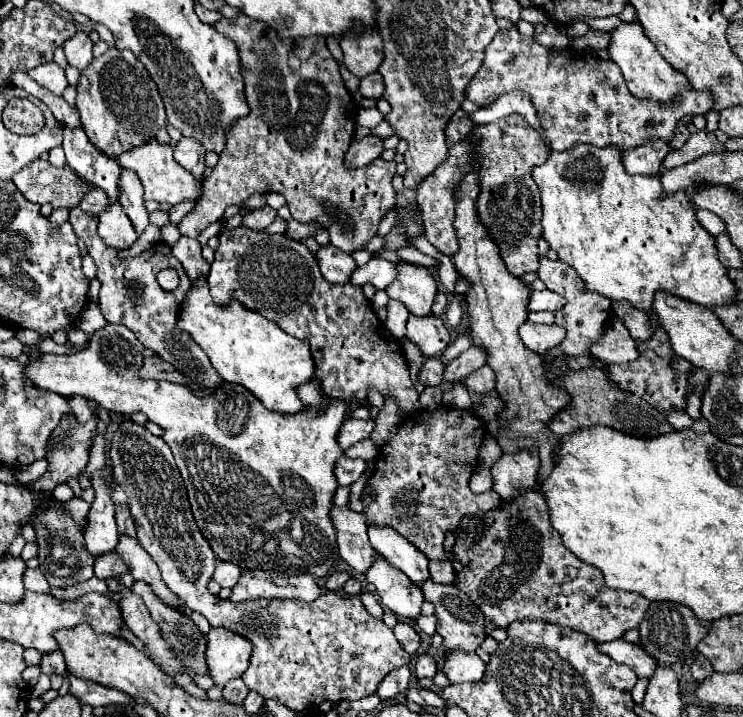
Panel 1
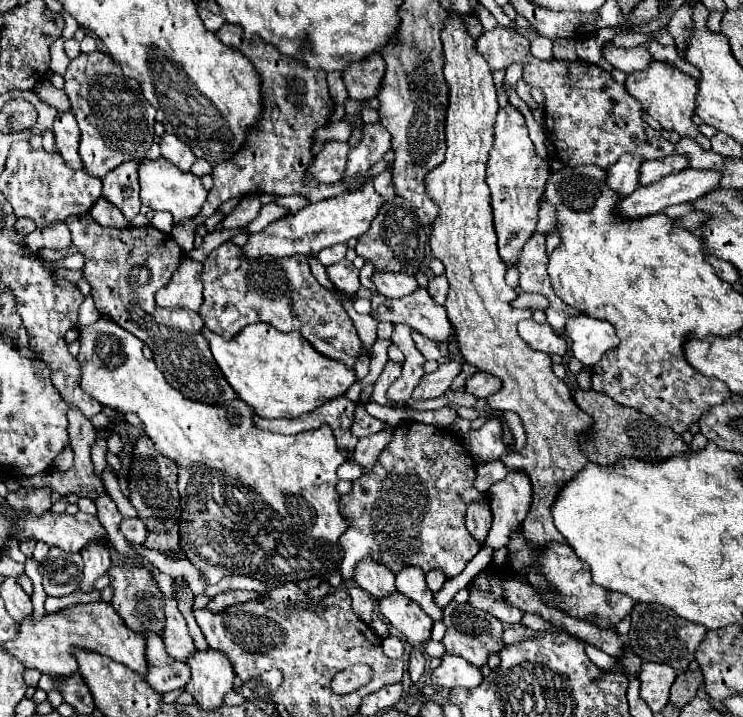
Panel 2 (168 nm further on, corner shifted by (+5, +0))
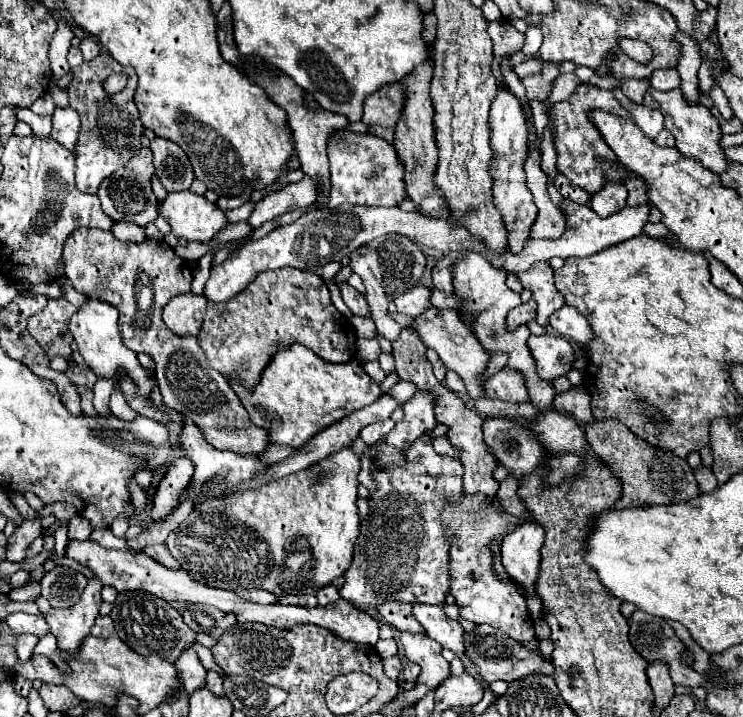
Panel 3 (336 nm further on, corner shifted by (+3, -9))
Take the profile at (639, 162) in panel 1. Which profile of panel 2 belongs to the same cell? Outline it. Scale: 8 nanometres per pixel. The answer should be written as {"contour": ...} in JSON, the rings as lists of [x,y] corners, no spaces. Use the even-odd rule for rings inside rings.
{"contour":[[[622,158],[622,162],[616,162],[608,172],[606,172],[606,184],[618,194],[618,196],[628,196],[638,188],[638,166],[642,164],[642,158]]]}

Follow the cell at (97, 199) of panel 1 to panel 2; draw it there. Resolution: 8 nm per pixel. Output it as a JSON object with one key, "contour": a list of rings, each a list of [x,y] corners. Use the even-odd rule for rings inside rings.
{"contour":[[[100,198],[94,204],[94,210],[90,210],[90,214],[100,226],[108,226],[108,228],[128,228],[130,226],[130,220],[116,206],[110,206],[110,202],[106,202],[104,198]]]}

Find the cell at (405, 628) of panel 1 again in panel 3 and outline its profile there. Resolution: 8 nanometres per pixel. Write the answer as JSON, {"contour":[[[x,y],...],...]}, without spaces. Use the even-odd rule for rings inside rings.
{"contour":[[[398,655],[388,657],[388,659],[384,659],[382,663],[384,663],[384,673],[386,673],[388,677],[396,679],[396,677],[400,675],[400,671],[402,671],[402,663],[400,663],[400,657],[398,657]]]}

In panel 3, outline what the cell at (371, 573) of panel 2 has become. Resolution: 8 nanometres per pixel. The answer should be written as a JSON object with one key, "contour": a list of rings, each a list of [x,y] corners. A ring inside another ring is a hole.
{"contour":[[[388,601],[388,603],[380,603],[380,607],[376,607],[376,611],[380,613],[380,617],[400,629],[400,631],[424,631],[422,625],[412,617],[412,605],[410,603],[396,603],[396,601]]]}

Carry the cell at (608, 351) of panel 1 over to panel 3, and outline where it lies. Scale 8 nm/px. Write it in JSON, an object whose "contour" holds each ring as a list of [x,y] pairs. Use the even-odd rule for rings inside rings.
{"contour":[[[564,305],[560,311],[556,311],[552,315],[550,327],[554,331],[558,331],[562,337],[578,343],[584,349],[584,353],[588,355],[588,343],[594,341],[594,335],[592,335],[592,329],[588,327],[588,321],[576,309]]]}

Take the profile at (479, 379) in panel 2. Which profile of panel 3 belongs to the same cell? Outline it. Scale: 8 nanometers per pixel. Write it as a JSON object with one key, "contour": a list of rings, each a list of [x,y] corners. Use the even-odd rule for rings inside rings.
{"contour":[[[502,369],[490,379],[484,381],[484,395],[486,399],[504,399],[504,401],[528,401],[528,391],[524,387],[524,377],[518,371]]]}

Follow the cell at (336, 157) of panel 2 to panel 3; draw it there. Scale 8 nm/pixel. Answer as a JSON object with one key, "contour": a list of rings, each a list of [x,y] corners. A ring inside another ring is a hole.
{"contour":[[[304,175],[298,183],[290,183],[282,191],[268,193],[266,197],[262,197],[256,203],[248,223],[252,227],[260,227],[264,221],[270,221],[294,209],[304,209],[314,201],[316,201],[316,179],[308,179],[308,175]]]}

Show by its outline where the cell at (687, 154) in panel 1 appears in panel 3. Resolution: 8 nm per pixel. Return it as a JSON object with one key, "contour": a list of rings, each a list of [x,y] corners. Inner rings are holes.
{"contour":[[[636,175],[628,177],[626,189],[628,189],[628,205],[648,203],[648,185],[644,183],[644,179],[640,179]]]}

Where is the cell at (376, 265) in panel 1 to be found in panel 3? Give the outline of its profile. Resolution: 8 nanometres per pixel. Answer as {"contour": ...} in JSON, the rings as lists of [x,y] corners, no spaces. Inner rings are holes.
{"contour":[[[416,285],[408,293],[396,297],[394,303],[398,307],[398,313],[406,313],[410,317],[418,317],[430,307],[430,289],[426,289],[422,285]]]}

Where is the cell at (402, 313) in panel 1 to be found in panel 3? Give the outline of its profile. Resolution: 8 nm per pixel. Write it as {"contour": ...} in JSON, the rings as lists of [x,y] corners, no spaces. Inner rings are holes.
{"contour":[[[358,339],[358,355],[364,361],[376,361],[380,353],[382,353],[382,349],[376,339]]]}

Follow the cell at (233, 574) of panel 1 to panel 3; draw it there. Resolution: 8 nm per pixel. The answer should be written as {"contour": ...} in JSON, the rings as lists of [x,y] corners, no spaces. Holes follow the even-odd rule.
{"contour":[[[254,589],[254,591],[242,591],[242,597],[254,603],[276,603],[276,595],[262,591],[262,589]]]}

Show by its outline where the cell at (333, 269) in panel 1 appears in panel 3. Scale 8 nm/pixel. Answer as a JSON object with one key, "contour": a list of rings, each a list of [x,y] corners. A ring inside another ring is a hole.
{"contour":[[[348,281],[338,283],[338,287],[340,287],[340,293],[342,293],[344,303],[350,307],[350,311],[352,311],[354,315],[360,315],[360,317],[370,315],[370,309],[368,309],[366,297],[364,297],[362,293],[358,293],[354,287],[350,287],[350,283],[348,283]]]}

